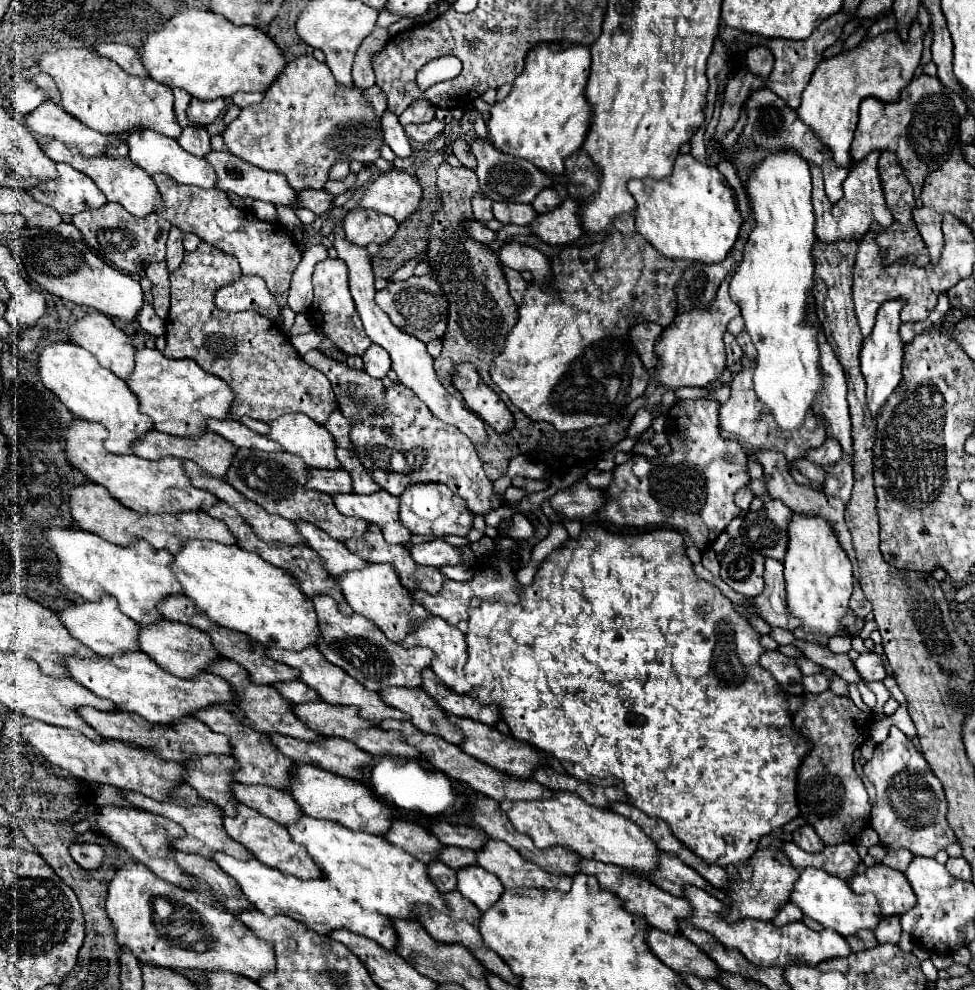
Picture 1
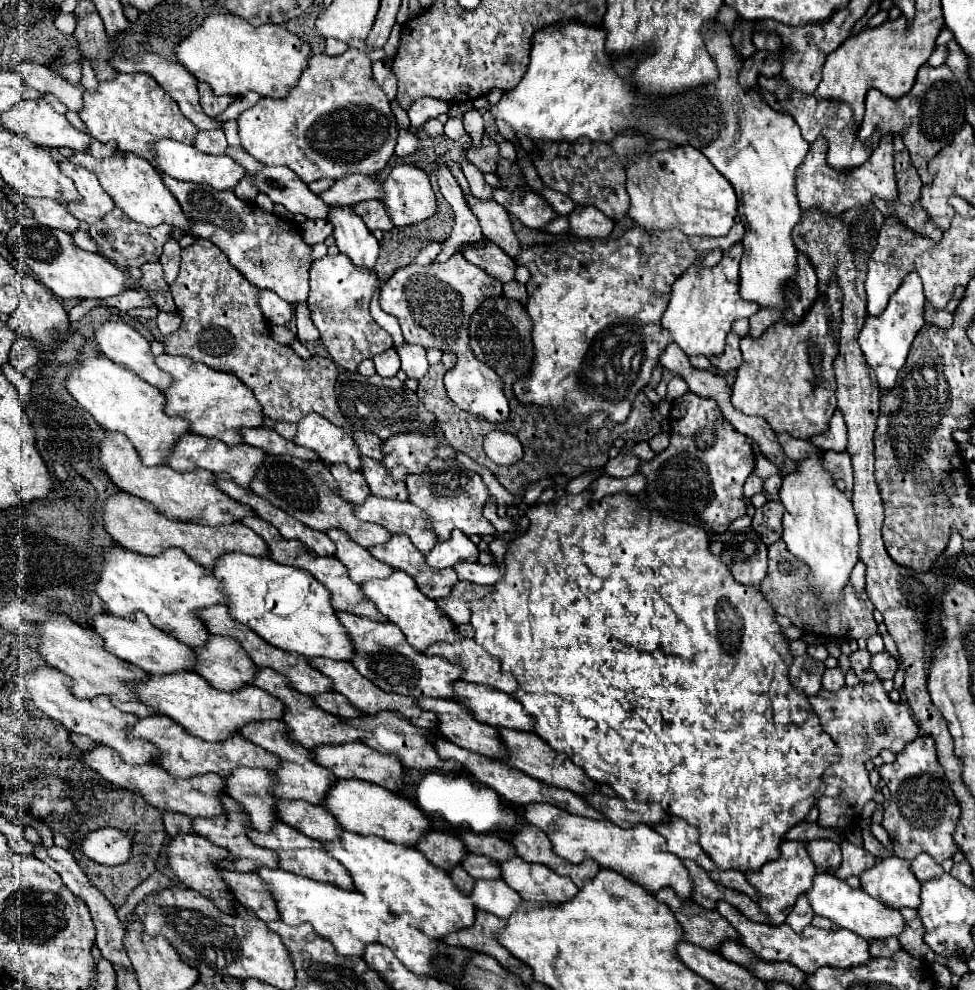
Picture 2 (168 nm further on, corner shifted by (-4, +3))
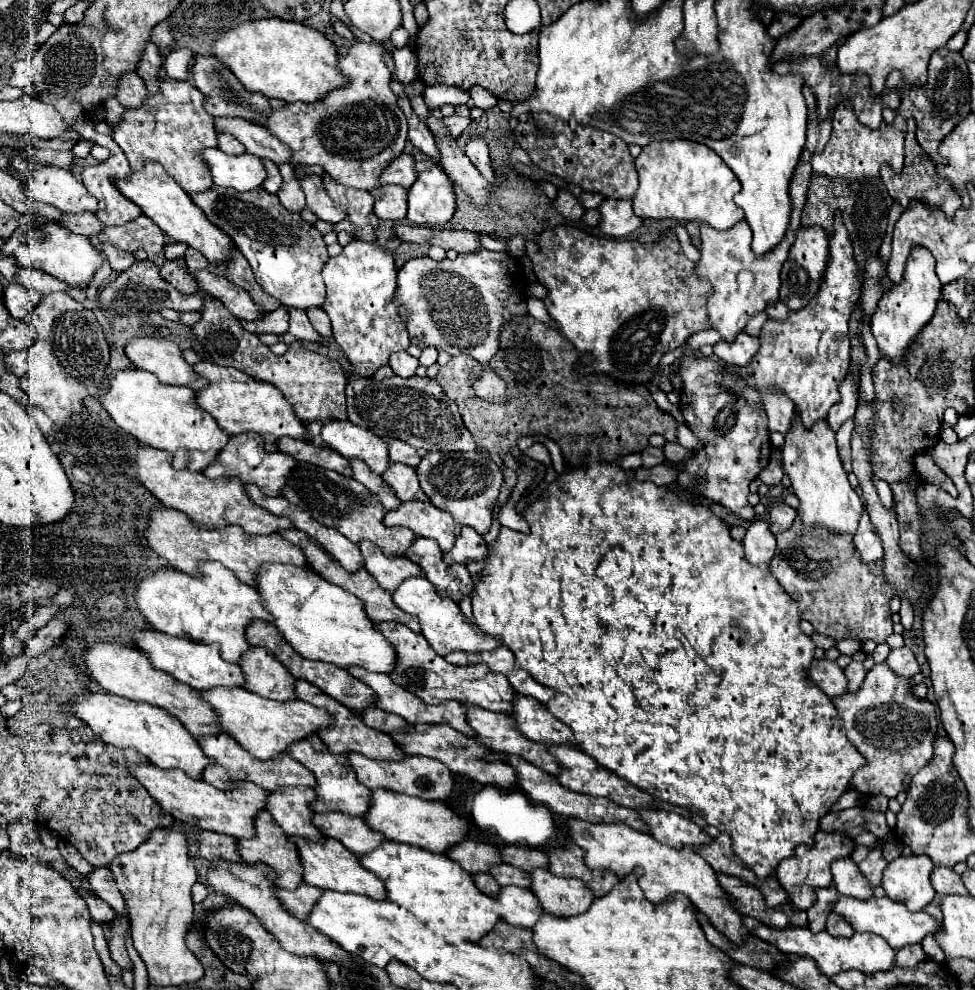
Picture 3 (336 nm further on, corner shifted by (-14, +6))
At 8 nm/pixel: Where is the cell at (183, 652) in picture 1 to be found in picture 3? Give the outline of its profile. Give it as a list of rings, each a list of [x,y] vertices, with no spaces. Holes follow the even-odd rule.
[[[250,647],[238,661],[244,673],[244,689],[268,699],[290,701],[294,697],[294,677],[288,669],[272,657],[270,651]]]

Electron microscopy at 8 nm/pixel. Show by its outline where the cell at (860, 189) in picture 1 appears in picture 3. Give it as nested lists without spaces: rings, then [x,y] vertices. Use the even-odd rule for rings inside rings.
[[[840,103],[832,113],[832,137],[826,143],[820,155],[810,159],[814,175],[826,175],[830,179],[870,179],[878,177],[882,165],[890,165],[896,173],[902,173],[904,167],[904,135],[906,135],[906,121],[896,117],[892,125],[882,123],[880,129],[872,131],[866,125],[860,125],[854,109],[850,103]]]

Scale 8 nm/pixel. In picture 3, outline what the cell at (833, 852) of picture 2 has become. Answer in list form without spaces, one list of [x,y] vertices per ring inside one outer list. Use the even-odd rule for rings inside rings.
[[[844,857],[838,861],[832,861],[832,875],[834,875],[834,887],[842,895],[850,895],[854,899],[870,899],[872,887],[860,873],[858,865],[852,861],[852,857]]]

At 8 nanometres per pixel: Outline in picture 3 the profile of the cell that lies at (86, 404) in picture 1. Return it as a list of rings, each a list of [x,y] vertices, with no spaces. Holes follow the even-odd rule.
[[[118,369],[112,373],[108,391],[100,401],[102,401],[102,407],[108,411],[108,415],[114,419],[114,423],[122,427],[126,433],[130,433],[144,445],[168,451],[172,455],[172,467],[200,471],[214,461],[220,447],[226,445],[228,435],[218,427],[216,419],[210,413],[192,405],[192,399],[194,399],[194,391],[188,387],[162,385],[152,373],[142,371],[142,369]]]

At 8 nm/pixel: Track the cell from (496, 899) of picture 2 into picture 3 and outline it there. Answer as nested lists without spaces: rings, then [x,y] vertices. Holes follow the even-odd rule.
[[[502,887],[498,893],[498,903],[502,905],[502,917],[506,923],[532,929],[532,925],[542,915],[542,907],[532,891],[520,887]]]

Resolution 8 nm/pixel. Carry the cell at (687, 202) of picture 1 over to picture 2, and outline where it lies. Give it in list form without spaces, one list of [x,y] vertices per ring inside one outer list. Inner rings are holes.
[[[692,146],[642,154],[630,162],[626,174],[626,188],[630,194],[628,214],[648,232],[678,228],[686,236],[726,236],[728,230],[740,222],[734,188],[708,158]]]

